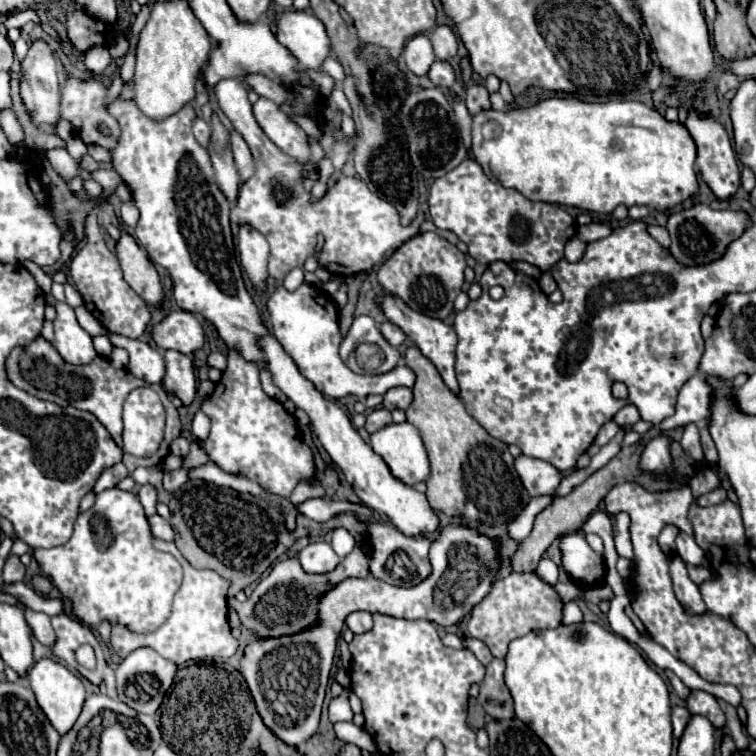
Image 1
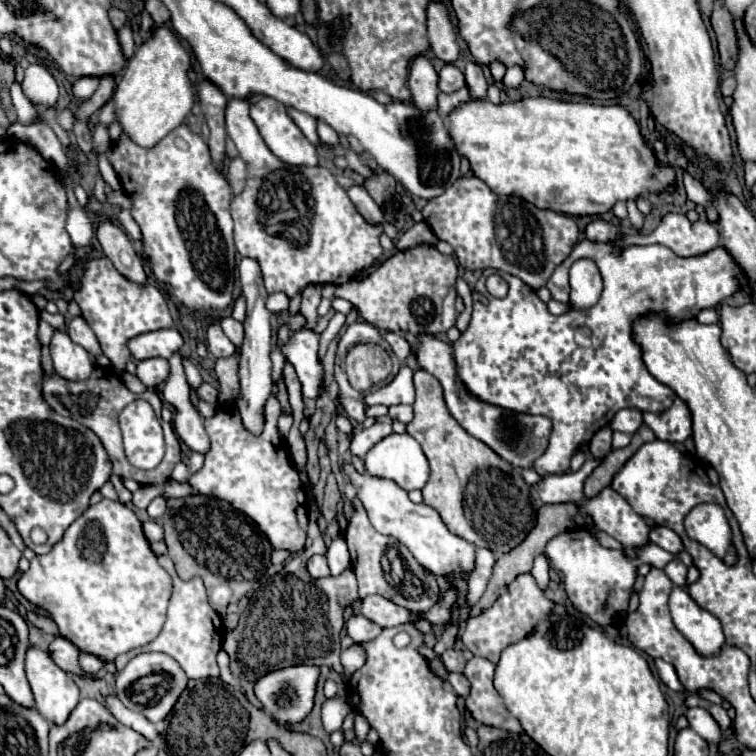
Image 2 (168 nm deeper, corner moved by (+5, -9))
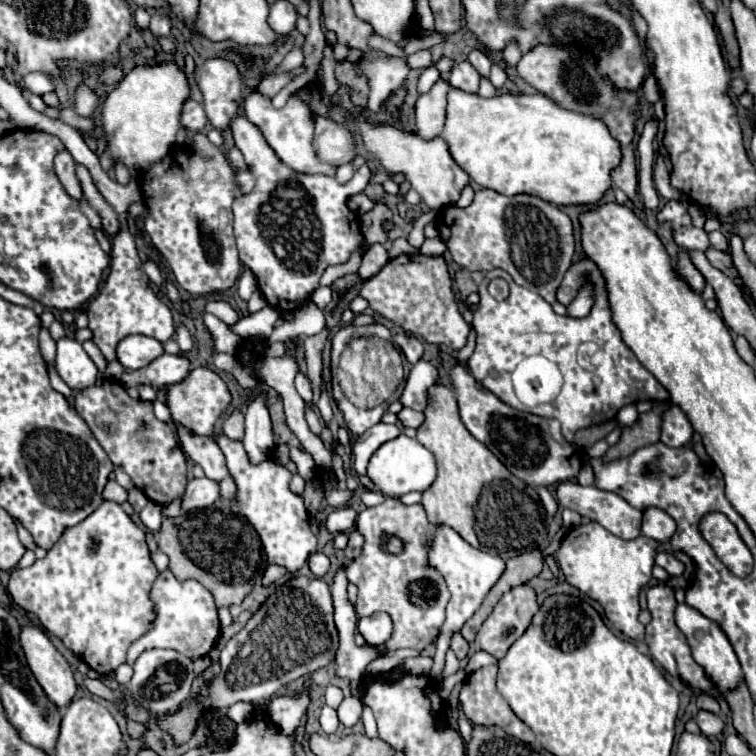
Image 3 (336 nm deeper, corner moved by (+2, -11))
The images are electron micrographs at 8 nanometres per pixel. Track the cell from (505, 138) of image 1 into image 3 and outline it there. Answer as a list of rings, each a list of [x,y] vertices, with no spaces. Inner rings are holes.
[[[450,88],[442,138],[456,164],[482,188],[496,190],[502,196],[532,194],[550,204],[596,204],[610,188],[610,168],[616,168],[622,158],[618,142],[600,120],[566,112],[542,94],[498,94],[494,98],[482,98],[460,88]]]

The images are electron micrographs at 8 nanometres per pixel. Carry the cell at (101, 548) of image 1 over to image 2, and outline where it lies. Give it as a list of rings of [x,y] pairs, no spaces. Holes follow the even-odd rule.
[[[107,498],[89,506],[49,554],[35,556],[17,586],[33,606],[55,620],[63,638],[103,660],[155,640],[173,592],[171,576],[149,548],[135,512]]]

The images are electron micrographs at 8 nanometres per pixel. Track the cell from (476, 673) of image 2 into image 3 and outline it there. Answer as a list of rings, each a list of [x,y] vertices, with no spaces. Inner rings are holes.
[[[490,664],[490,666],[484,666],[484,668],[472,672],[464,680],[464,688],[460,692],[460,704],[462,704],[464,714],[472,720],[472,724],[500,726],[506,734],[510,734],[510,736],[514,736],[514,738],[518,738],[522,742],[534,742],[534,732],[512,712],[512,708],[506,704],[506,700],[496,690],[496,672],[498,672],[498,666]]]

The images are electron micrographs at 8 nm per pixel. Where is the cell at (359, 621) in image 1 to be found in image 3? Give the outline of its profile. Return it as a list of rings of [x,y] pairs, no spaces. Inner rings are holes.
[[[374,612],[372,616],[358,620],[358,632],[366,638],[368,644],[374,646],[384,644],[392,636],[392,630],[394,630],[392,618],[386,612]]]

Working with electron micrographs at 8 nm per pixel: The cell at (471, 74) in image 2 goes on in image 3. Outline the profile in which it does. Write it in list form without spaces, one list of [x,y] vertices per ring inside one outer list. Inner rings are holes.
[[[472,50],[468,54],[468,60],[470,60],[470,64],[474,64],[474,68],[478,68],[478,72],[482,72],[482,76],[490,74],[492,62],[490,62],[490,58],[482,50]]]

